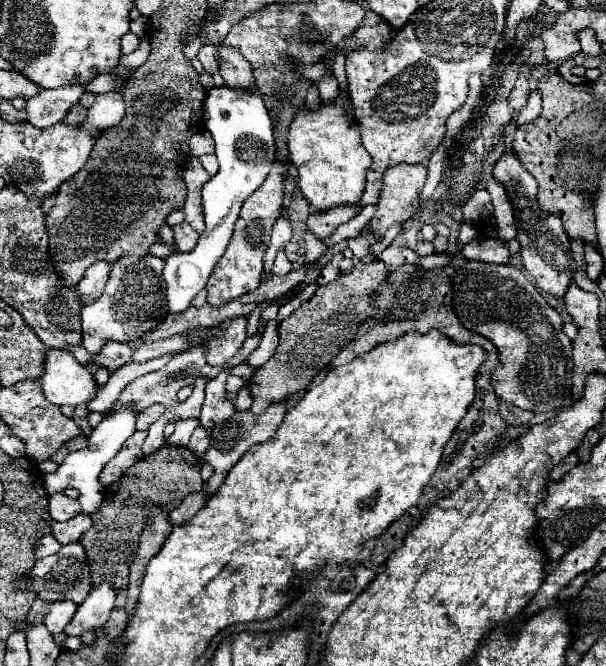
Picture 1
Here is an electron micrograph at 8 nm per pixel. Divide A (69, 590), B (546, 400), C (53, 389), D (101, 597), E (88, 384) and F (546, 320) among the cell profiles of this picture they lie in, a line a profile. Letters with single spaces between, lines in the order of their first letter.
A
B F
C E
D

